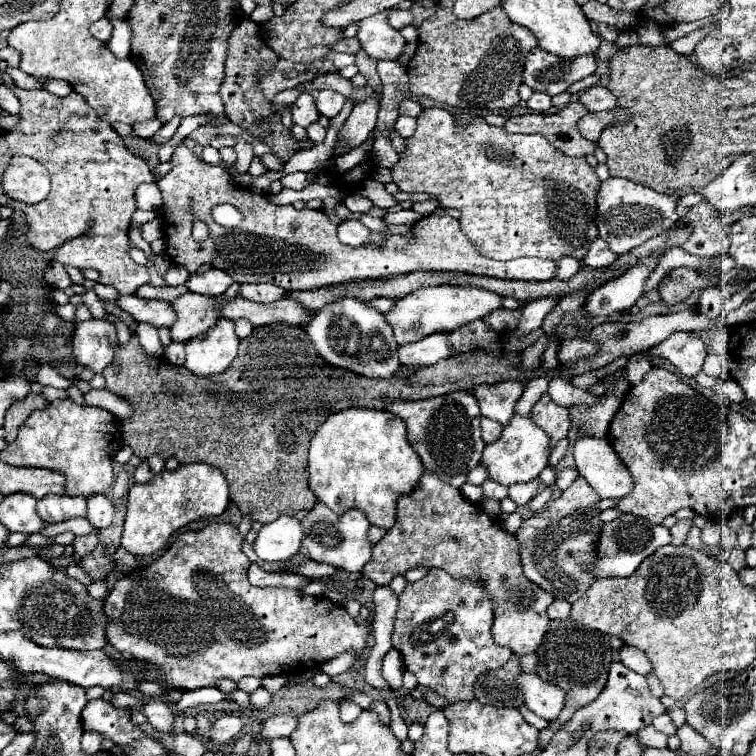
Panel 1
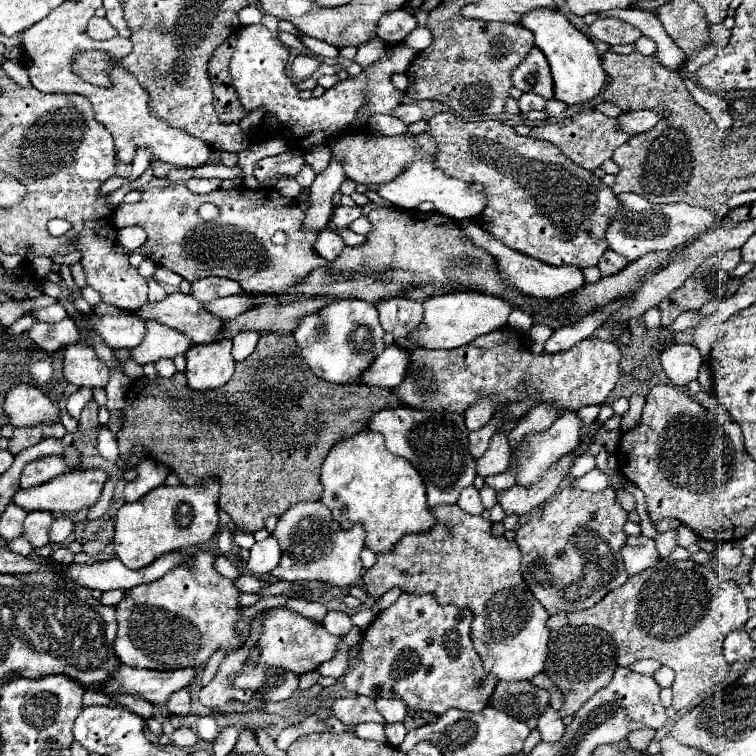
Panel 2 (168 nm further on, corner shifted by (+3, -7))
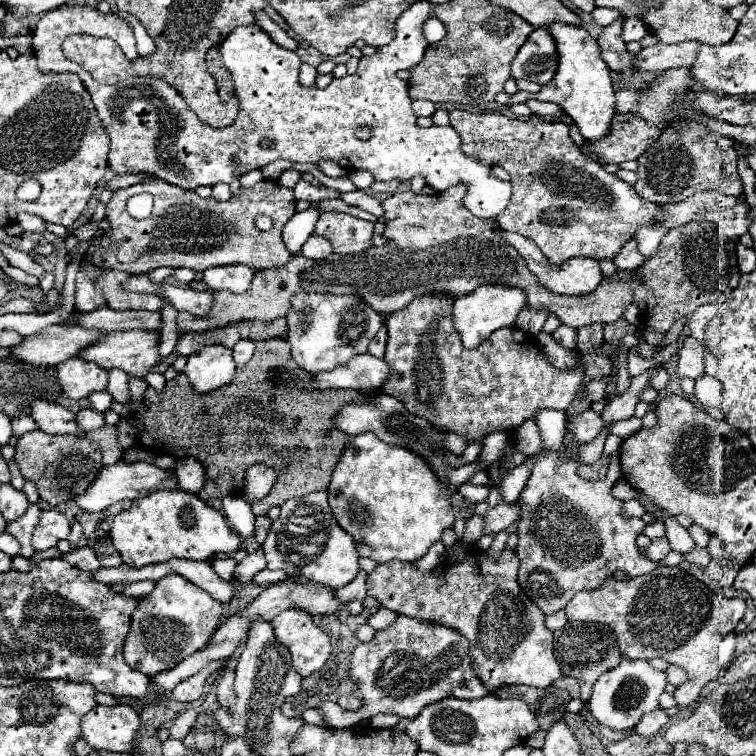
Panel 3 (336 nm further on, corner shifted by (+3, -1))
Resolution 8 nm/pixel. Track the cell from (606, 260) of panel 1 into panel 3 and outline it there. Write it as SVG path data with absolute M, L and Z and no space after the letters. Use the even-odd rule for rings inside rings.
M636 240L626 242L620 250L620 254L614 258L614 264L618 266L618 270L638 270L644 262L646 262L646 258L640 254Z

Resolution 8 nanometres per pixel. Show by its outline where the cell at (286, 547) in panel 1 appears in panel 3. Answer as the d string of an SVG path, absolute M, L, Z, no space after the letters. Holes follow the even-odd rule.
M258 548L258 552L248 554L240 564L236 564L234 568L234 580L240 584L250 584L252 578L266 568L266 560L264 560L264 552L262 548Z

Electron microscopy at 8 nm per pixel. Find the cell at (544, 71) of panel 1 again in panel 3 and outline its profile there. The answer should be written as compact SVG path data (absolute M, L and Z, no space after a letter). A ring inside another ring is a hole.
M536 28L512 60L512 76L548 84L558 68L556 42L548 28Z

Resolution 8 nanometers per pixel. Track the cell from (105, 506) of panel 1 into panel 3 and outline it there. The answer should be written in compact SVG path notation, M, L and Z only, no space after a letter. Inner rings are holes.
M52 508L44 510L42 518L32 534L34 552L54 548L60 540L68 538L68 534L70 534L70 522L66 520L66 516L58 510L52 510Z

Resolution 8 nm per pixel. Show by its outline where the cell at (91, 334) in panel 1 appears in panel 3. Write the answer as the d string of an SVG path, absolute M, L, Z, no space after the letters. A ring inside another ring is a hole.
M70 358L58 364L56 370L62 392L72 400L88 398L92 392L106 390L108 386L108 372L98 368L94 362Z

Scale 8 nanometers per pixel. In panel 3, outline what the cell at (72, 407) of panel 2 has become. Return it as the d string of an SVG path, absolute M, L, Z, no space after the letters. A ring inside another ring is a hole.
M106 390L92 394L88 400L92 402L92 408L98 410L98 412L108 412L112 408L112 404L114 404L114 398Z

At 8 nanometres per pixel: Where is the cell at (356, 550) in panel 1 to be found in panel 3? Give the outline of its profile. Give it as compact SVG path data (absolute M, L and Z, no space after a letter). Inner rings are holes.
M314 492L292 498L282 504L282 514L272 522L266 542L262 544L268 570L284 570L288 576L304 576L308 580L342 588L358 574L358 550L354 540L332 518L326 492Z

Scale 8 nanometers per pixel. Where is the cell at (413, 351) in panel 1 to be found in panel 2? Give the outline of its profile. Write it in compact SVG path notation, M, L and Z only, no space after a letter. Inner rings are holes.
M394 342L384 350L382 356L374 360L374 364L360 378L360 382L368 386L372 384L380 388L396 388L398 384L402 384L408 366L410 366L410 350L404 350Z

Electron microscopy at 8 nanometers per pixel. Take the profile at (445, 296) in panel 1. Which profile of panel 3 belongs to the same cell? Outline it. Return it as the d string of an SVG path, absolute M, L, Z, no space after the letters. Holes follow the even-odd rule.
M484 284L472 294L460 296L454 300L454 328L460 332L466 348L478 348L494 330L510 328L516 322L516 316L526 308L526 292L512 286Z

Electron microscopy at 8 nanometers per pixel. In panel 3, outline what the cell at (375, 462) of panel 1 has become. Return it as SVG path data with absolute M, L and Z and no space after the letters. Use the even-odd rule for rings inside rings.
M358 434L340 456L328 486L328 502L336 522L346 530L360 552L376 562L422 558L442 532L454 526L450 498L438 494L438 478L414 452L384 444L374 434Z

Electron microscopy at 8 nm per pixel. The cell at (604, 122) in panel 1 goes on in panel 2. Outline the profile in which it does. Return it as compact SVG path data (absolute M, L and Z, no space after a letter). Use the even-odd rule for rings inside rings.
M652 110L628 112L628 114L618 116L618 130L630 132L630 136L632 136L632 134L640 134L640 132L646 132L646 130L654 128L658 120L660 120L660 116Z

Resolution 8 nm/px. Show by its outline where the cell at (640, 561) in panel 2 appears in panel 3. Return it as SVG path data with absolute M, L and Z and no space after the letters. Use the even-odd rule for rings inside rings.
M656 538L656 540L648 546L648 550L646 550L646 558L654 560L654 562L660 562L660 560L664 560L664 558L668 556L670 550L672 550L672 548L670 548L668 538Z

